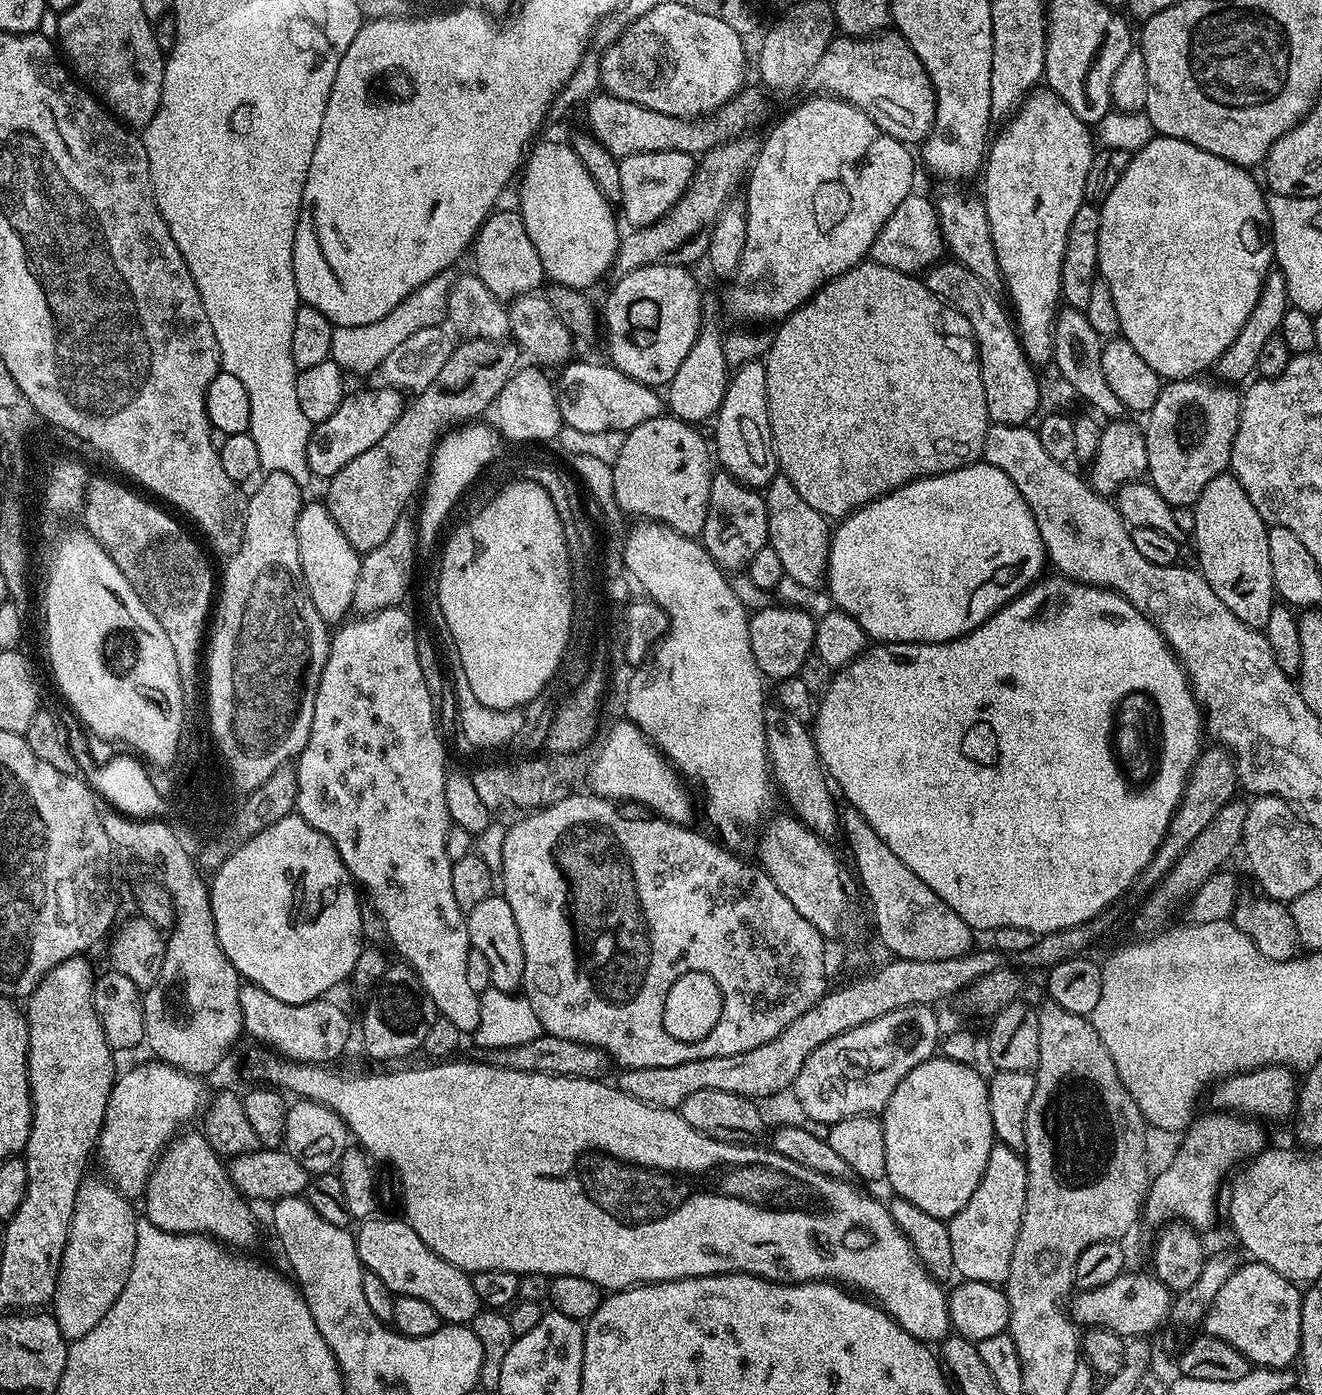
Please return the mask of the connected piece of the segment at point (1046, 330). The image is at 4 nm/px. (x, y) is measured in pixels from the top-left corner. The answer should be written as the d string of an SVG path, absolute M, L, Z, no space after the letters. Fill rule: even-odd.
M1047 86L1037 87L1029 92L1028 97L1020 104L1020 109L1013 112L1001 128L1004 129L997 136L995 133L986 152L986 163L982 169L982 177L984 176L982 199L986 206L986 218L990 222L990 238L994 242L994 254L998 254L1002 288L1003 291L1008 291L1008 296L1012 299L1012 308L1016 311L1016 332L1020 335L1020 344L1024 347L1025 354L1029 356L1025 357L1033 365L1041 366L1040 364L1044 363L1047 365L1052 358L1052 328L1056 325L1056 314L1062 304L1062 262L1066 254L1070 222L1074 222L1074 214L1078 214L1078 210L1086 202L1084 198L1086 174L1090 174L1090 162L1094 155L1094 147L1092 148L1094 136L1093 133L1092 136L1088 133L1091 132L1089 125L1084 124L1082 118L1078 118L1078 114L1074 114L1074 110L1070 110L1070 106L1066 106L1066 102L1062 102L1062 98L1058 98L1058 94L1054 94Z

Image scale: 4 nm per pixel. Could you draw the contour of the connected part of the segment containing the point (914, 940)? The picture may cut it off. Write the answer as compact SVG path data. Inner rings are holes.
M848 806L845 809L839 817L838 828L842 836L844 832L844 840L848 843L848 852L852 855L853 866L856 867L855 875L858 877L859 887L860 884L864 887L864 892L872 903L870 920L871 923L872 920L876 923L876 936L892 951L891 955L902 960L934 962L958 958L973 951L974 929L962 922L962 918L958 918L958 914L954 914L954 910L950 910L950 906L946 906L946 902L942 902L942 898L938 898L938 894L934 894L934 890L930 890L930 886L926 886L926 882L922 882L922 878L918 878L918 874L914 874L914 870L910 870L910 866L906 866L906 862L902 862L902 858L898 858L894 850L890 850L890 846L886 846L886 842L882 842L882 838L878 838L874 826L870 826L870 822L866 822L866 818L862 818L856 808Z

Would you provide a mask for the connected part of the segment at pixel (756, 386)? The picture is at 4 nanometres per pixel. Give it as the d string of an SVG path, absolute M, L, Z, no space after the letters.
M760 360L746 362L731 373L715 422L714 456L719 467L748 488L767 488L778 474L778 465L768 421L766 370Z

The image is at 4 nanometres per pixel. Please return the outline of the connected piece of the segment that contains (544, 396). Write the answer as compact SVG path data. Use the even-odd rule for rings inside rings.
M539 367L523 368L513 372L506 386L502 386L490 412L491 423L505 441L513 440L516 444L536 444L539 440L555 441L562 427L556 401L557 389L552 380L548 381L539 372Z

